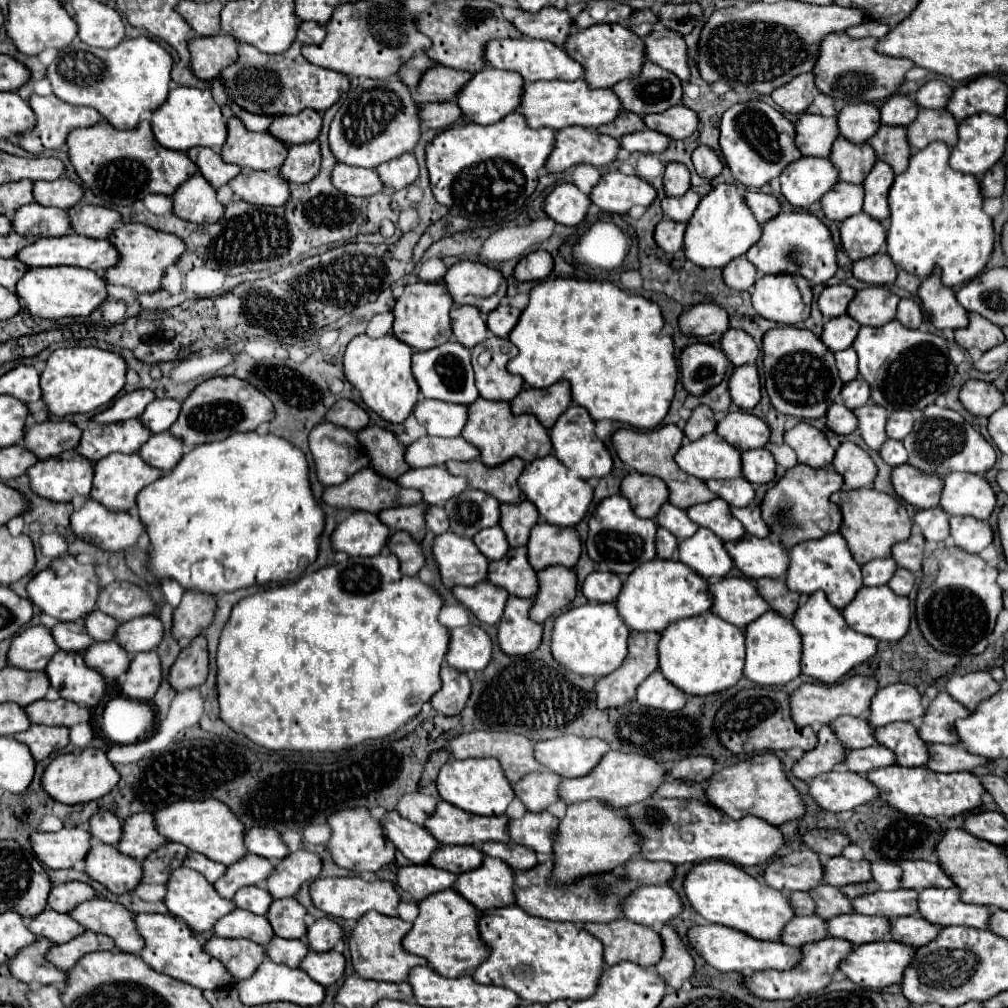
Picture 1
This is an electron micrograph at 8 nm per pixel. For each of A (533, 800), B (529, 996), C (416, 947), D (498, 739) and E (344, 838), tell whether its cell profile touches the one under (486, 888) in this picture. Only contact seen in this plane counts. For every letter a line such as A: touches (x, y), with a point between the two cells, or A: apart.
A: apart
B: touches (498, 907)
C: touches (467, 900)
D: apart
E: apart

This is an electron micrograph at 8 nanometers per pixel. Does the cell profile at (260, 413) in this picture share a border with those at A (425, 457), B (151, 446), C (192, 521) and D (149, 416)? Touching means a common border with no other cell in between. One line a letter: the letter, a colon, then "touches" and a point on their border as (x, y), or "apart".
A: apart
B: touches (177, 438)
C: touches (224, 438)
D: touches (177, 417)

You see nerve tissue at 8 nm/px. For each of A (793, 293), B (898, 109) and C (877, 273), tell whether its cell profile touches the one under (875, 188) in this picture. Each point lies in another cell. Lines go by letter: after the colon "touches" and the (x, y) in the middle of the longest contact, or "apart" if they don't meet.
A: apart
B: apart
C: apart

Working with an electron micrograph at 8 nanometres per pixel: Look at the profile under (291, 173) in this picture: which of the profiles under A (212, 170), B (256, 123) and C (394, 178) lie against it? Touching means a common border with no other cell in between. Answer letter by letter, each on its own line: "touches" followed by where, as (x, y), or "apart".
A: apart
B: apart
C: apart

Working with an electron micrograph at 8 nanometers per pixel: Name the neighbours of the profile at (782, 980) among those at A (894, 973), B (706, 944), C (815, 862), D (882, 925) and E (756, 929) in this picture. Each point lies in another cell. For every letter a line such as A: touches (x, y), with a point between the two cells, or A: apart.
A: touches (844, 958)
B: touches (787, 969)
C: apart
D: touches (843, 938)
E: apart

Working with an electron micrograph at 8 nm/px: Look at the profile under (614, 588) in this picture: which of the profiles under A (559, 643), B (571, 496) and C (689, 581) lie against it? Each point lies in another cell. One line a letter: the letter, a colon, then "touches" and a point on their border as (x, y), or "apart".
A: touches (600, 602)
B: apart
C: touches (620, 590)

